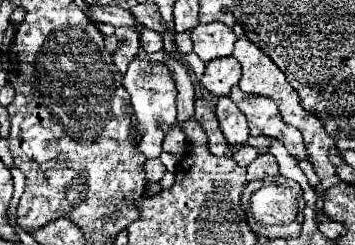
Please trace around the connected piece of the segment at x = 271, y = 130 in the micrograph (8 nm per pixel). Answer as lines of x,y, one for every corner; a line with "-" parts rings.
234,86
230,92
230,100
234,100
234,104
238,104
238,108
246,114
250,136
264,134
264,136
282,140
282,144
288,148
288,152
294,158
306,160
306,148
302,142
302,134
296,128
282,122
282,116
270,98
246,94
238,86

